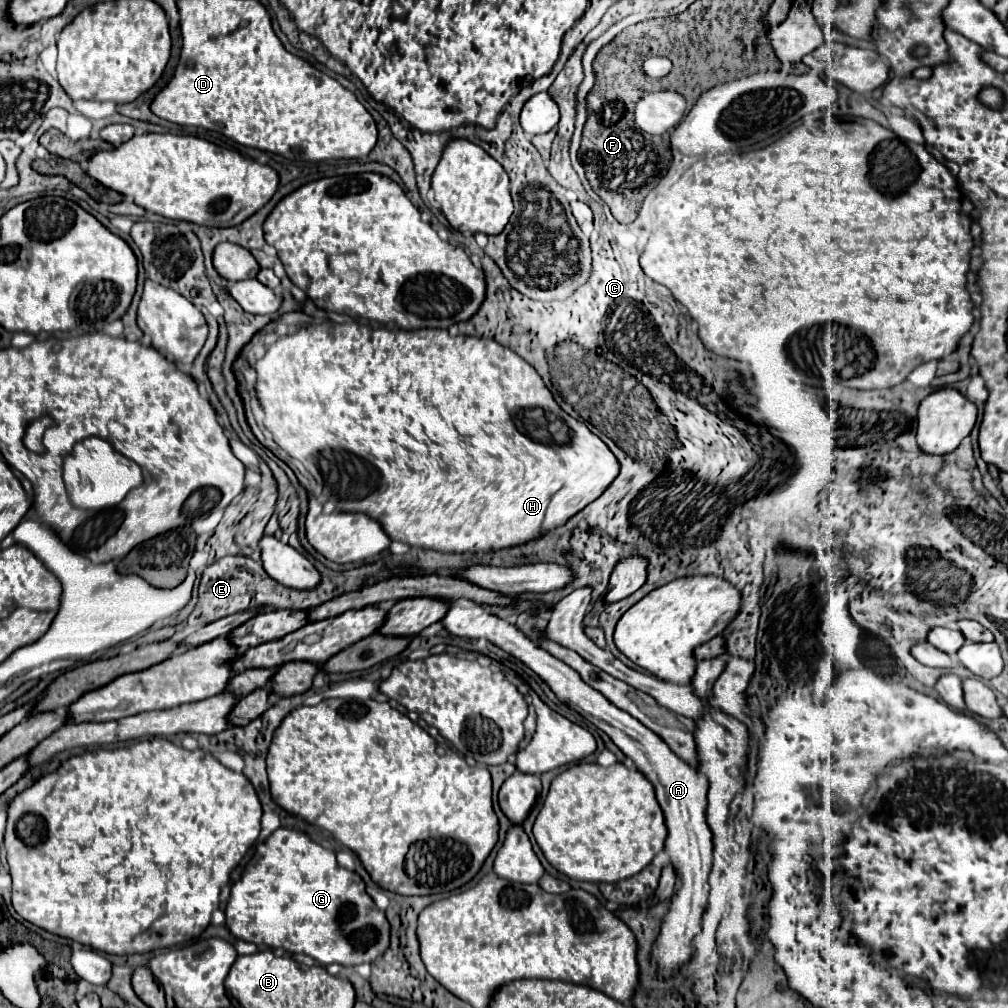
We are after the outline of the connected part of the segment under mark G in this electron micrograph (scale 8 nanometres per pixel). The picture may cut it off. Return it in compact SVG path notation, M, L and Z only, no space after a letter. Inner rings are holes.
M286 827L276 829L266 841L256 845L240 881L230 891L226 927L236 939L304 953L322 965L372 963L386 951L390 939L388 919L376 909L364 889L364 881L354 871L340 867L332 851L314 843L308 835ZM366 925L378 925L378 941L376 933L366 929Z

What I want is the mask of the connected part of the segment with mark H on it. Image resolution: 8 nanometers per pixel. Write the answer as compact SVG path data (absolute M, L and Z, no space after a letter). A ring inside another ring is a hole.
M326 321L322 325L310 323L306 327L300 327L296 333L280 337L276 343L268 345L264 357L256 359L254 369L256 397L264 411L264 427L272 433L272 439L290 457L302 461L310 475L322 479L322 483L330 487L334 499L338 501L338 511L366 513L374 517L382 525L382 529L386 529L386 535L390 539L402 541L412 547L424 547L442 553L476 553L522 545L568 521L590 501L598 499L618 475L618 461L614 453L606 447L606 443L600 441L584 423L572 419L556 405L552 393L546 389L534 367L530 367L526 361L522 361L522 357L492 339L478 339L466 335L452 337L447 329L388 331L384 327L374 329L370 325L360 325L358 321ZM532 429L556 429L556 437L550 433L552 441L540 443L532 439Z

